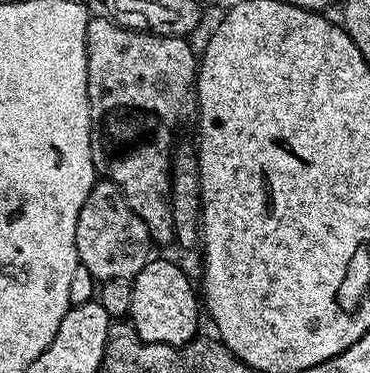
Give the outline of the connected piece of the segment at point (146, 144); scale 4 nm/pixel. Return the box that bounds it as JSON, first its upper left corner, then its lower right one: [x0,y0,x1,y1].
[86,16,199,243]

